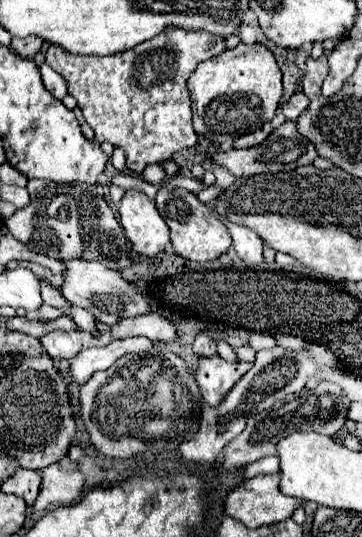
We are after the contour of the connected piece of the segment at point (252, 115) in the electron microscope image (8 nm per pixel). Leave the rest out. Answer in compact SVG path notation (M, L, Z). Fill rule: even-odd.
M240 43L234 49L226 49L200 63L188 79L188 91L196 135L228 149L234 139L252 133L274 119L282 99L282 71L266 45Z

